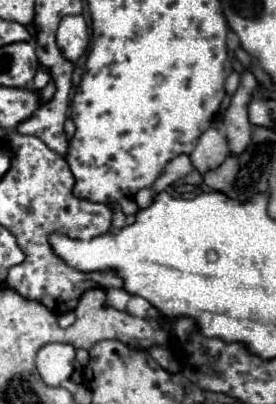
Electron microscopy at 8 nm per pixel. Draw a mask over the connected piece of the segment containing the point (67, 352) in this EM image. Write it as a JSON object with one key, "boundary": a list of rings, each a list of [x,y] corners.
{"boundary":[[[49,343],[37,353],[37,371],[41,379],[57,387],[67,381],[75,367],[75,347],[69,343]]]}

